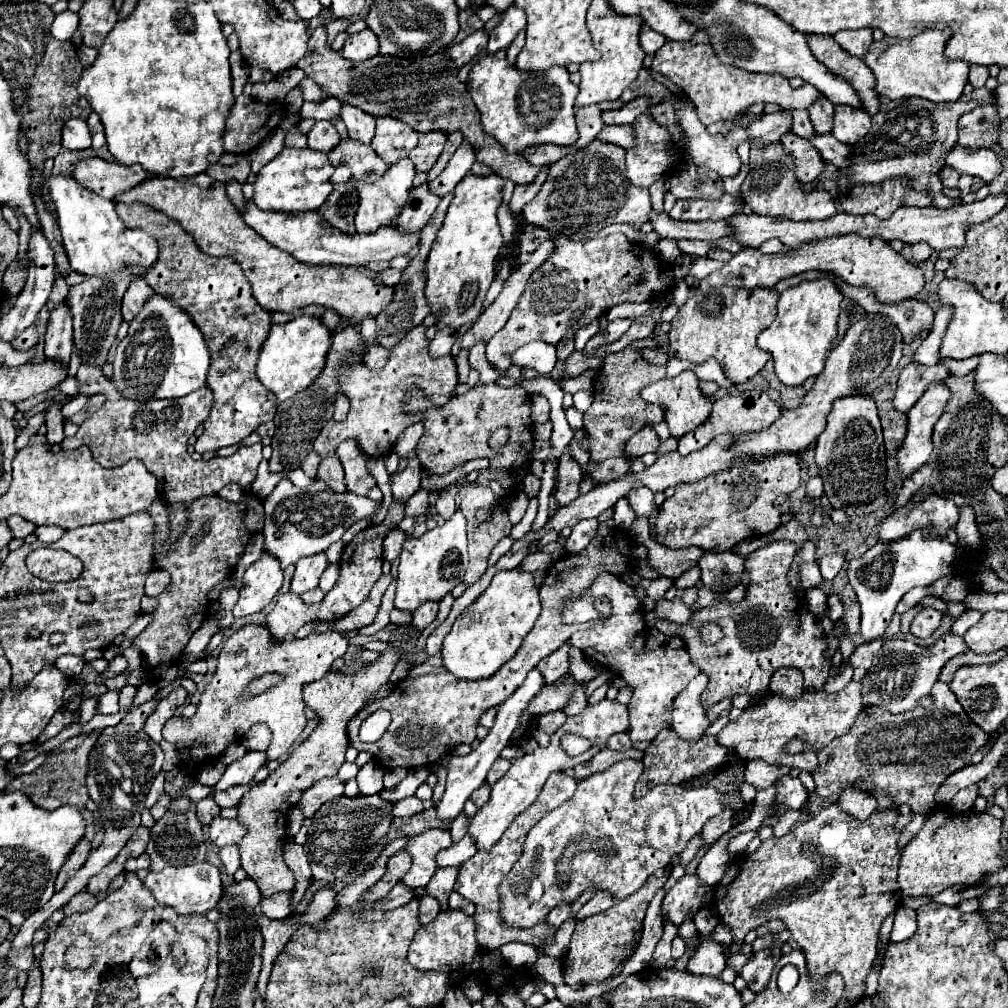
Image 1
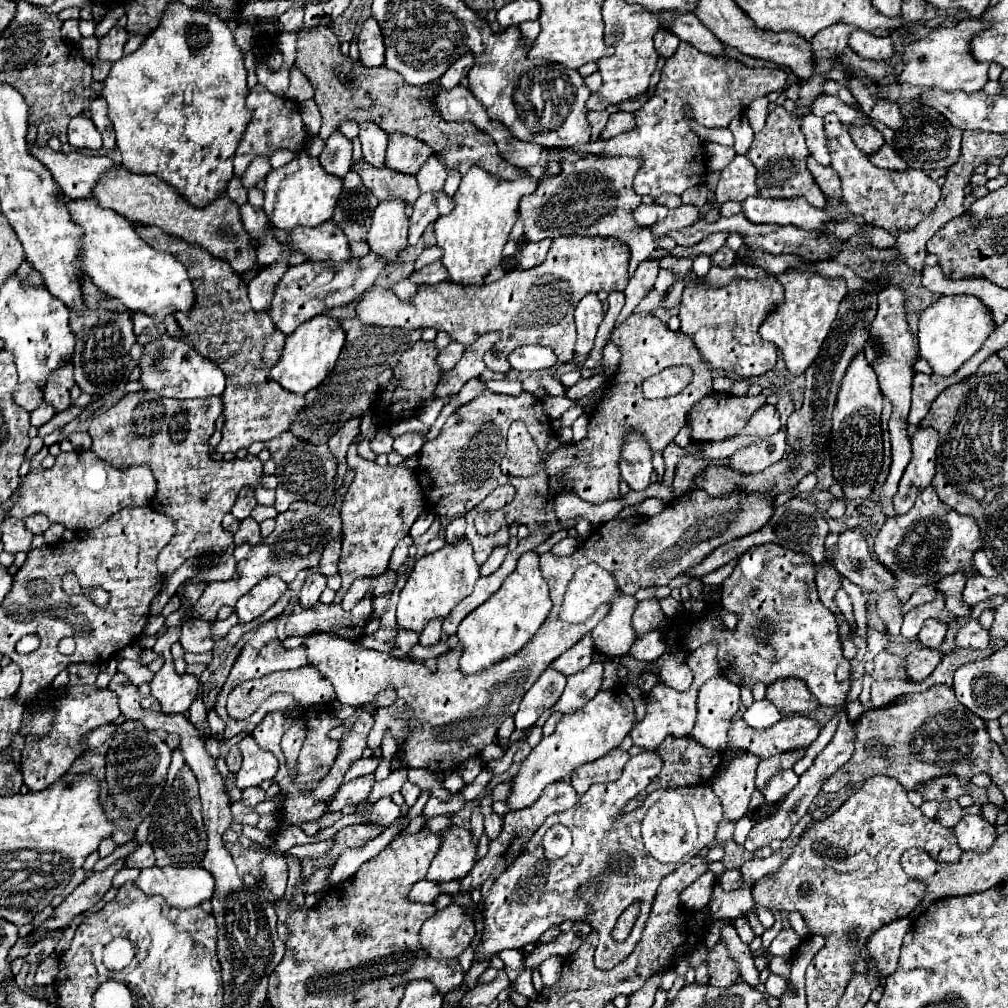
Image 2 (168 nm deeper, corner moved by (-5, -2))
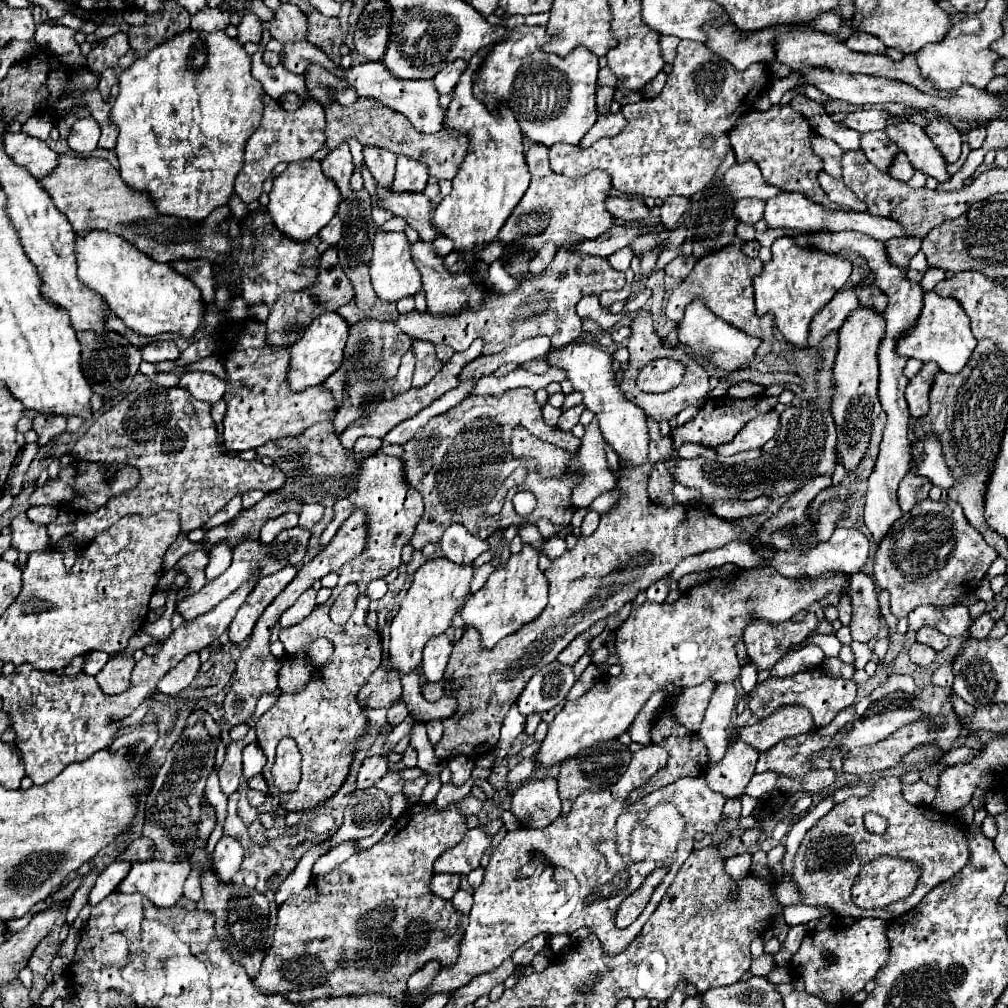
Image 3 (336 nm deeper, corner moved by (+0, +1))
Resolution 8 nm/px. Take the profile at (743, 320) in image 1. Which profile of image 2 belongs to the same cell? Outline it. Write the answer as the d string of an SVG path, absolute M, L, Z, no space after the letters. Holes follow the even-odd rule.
M773 276L763 280L733 280L723 288L691 284L683 290L679 306L681 332L693 340L699 354L713 370L723 370L739 378L761 376L775 366L777 346L759 336L759 326L781 300L783 286Z

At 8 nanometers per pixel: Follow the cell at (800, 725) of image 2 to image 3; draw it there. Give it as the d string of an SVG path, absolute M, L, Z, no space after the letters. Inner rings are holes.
M782 705L768 719L758 721L752 727L740 731L740 739L748 741L760 753L766 753L778 741L786 737L796 737L814 729L812 715L802 705Z

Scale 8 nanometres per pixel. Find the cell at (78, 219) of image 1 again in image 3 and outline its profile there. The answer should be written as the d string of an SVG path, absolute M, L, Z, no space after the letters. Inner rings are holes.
M90 231L76 239L78 277L94 293L102 295L112 313L118 315L132 331L146 337L174 333L192 339L204 323L204 301L200 289L174 271L168 263L156 263L128 241L114 233Z

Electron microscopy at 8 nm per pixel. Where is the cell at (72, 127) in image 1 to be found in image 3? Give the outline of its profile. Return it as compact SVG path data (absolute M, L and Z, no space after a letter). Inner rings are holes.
M92 117L78 119L68 135L68 145L76 153L90 153L96 149L100 139L100 127Z

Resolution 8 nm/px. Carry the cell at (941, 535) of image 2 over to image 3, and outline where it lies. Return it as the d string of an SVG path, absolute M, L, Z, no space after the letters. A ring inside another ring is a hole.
M926 499L918 503L910 513L902 515L882 539L876 559L874 559L874 577L882 589L890 591L890 609L900 617L908 617L920 605L934 605L936 609L952 607L962 601L968 593L974 593L986 575L992 561L998 553L982 539L982 535L968 523L960 503L956 501L932 501Z

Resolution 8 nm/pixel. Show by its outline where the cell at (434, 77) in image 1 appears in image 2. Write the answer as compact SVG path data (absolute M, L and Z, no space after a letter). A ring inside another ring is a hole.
M317 26L317 28L311 28L311 30L299 30L295 66L309 78L309 82L315 88L315 102L317 102L319 112L323 116L321 130L319 130L319 138L323 138L323 140L327 140L331 136L331 132L337 132L339 122L343 118L351 118L355 122L369 120L369 122L377 122L387 134L403 132L403 134L409 134L409 136L417 136L419 140L427 142L435 150L435 154L439 158L443 156L445 168L455 168L457 166L461 174L465 174L465 170L475 164L475 166L487 170L489 174L493 174L493 176L497 176L501 180L515 180L515 178L523 176L523 170L515 168L515 166L503 159L497 152L497 146L495 146L493 138L489 134L485 134L483 130L479 130L475 124L469 124L469 122L447 122L447 120L441 120L441 116L437 116L437 108L433 108L433 104L429 104L429 100L425 100L425 96L421 96L421 92L425 92L425 90L429 92L429 88L437 86L437 82L423 84L423 86L411 86L411 84L405 84L405 80L401 80L399 72L393 72L393 70L389 70L385 66L377 66L377 68L361 66L357 60L351 60L349 56L343 56L339 50L335 50L335 32L331 30L331 26ZM341 72L347 74L347 84L339 78Z

